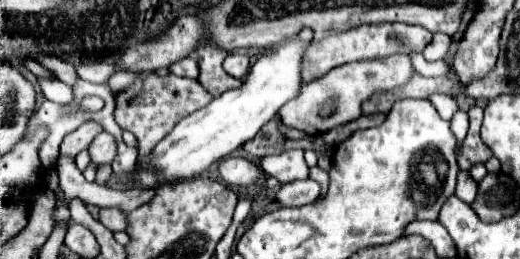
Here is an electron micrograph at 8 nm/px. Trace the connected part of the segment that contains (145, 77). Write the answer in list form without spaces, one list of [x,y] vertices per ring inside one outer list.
[[[140,73],[140,79],[132,87],[116,95],[116,121],[122,129],[128,129],[136,135],[140,149],[138,159],[142,161],[154,149],[154,145],[174,129],[180,117],[194,113],[196,109],[208,105],[210,101],[212,95],[196,79],[176,75],[158,77],[154,73]]]

